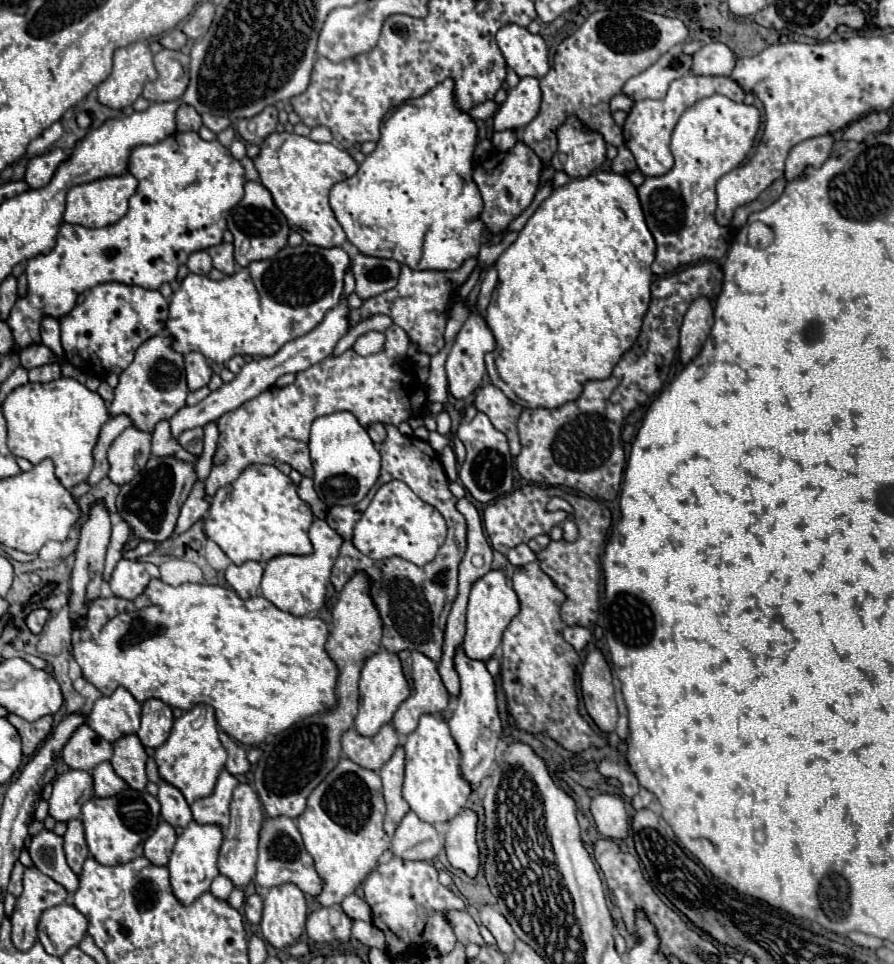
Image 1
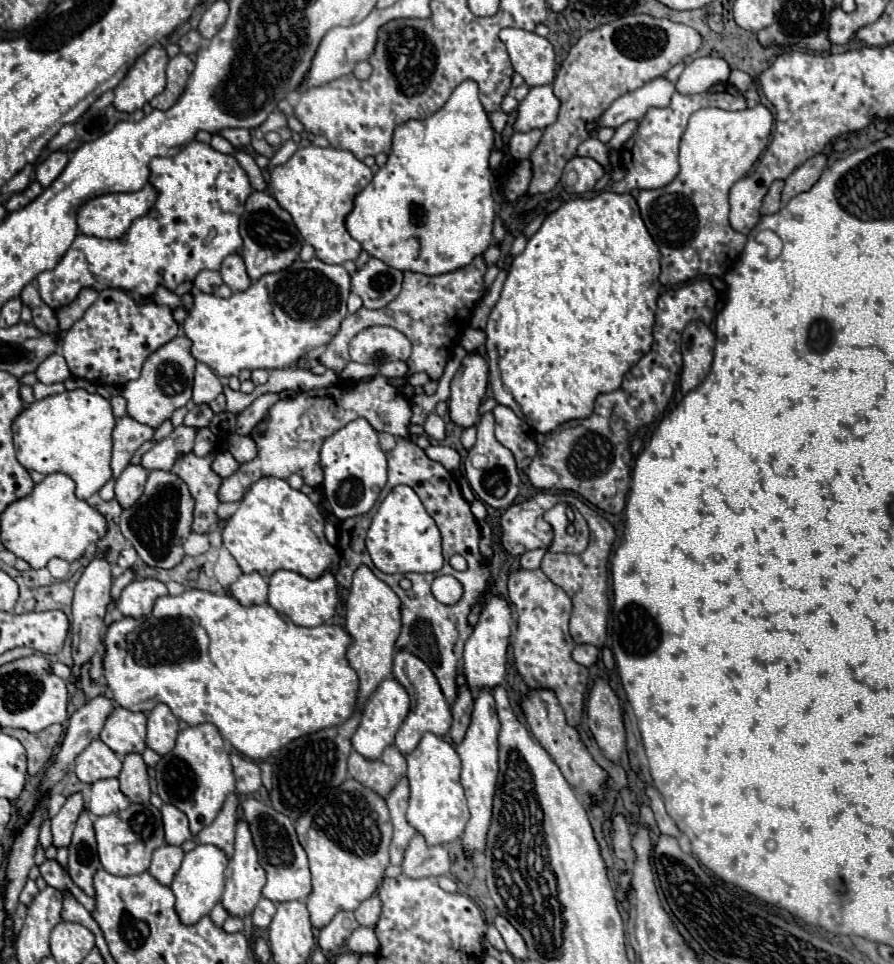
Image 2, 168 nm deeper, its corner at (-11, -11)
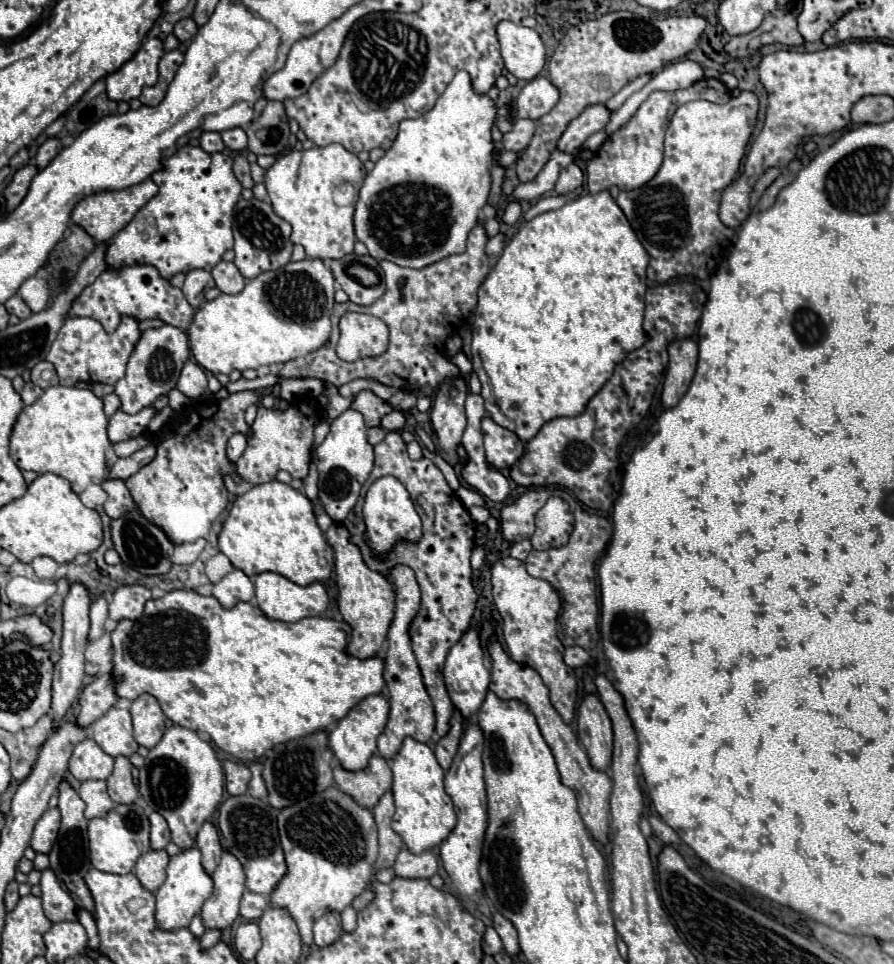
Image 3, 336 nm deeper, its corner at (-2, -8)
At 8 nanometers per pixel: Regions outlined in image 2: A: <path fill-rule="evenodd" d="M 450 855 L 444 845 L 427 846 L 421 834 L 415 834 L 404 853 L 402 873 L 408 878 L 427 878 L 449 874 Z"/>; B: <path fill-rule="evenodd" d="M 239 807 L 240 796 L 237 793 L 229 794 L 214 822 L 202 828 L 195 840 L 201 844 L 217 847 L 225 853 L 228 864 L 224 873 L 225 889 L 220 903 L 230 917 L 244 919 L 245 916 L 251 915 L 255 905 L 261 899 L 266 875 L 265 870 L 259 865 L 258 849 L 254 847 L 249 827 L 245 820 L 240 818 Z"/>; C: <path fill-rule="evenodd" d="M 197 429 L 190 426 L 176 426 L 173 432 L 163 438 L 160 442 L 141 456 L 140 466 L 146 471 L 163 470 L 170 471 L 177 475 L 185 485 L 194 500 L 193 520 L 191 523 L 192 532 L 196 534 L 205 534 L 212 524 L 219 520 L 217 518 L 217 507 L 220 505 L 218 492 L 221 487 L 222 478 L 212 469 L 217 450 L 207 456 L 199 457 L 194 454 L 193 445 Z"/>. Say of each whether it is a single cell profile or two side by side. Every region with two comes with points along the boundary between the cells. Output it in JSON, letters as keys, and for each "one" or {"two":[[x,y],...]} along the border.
{"A":"one","B":{"two":[[239,816],[234,829],[233,853],[229,859]]},"C":{"two":[[191,451],[183,453],[172,464],[170,470]]}}

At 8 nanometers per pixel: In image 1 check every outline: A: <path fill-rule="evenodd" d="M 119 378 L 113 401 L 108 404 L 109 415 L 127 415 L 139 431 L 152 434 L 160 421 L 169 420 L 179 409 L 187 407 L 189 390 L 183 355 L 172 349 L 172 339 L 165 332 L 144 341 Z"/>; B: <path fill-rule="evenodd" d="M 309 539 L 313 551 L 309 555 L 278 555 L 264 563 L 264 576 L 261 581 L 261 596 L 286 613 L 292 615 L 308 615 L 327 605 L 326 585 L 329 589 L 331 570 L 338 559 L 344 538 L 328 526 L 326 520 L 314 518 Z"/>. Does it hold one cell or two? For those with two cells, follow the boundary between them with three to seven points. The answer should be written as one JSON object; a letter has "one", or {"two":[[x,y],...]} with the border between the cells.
{"A":"one","B":"one"}

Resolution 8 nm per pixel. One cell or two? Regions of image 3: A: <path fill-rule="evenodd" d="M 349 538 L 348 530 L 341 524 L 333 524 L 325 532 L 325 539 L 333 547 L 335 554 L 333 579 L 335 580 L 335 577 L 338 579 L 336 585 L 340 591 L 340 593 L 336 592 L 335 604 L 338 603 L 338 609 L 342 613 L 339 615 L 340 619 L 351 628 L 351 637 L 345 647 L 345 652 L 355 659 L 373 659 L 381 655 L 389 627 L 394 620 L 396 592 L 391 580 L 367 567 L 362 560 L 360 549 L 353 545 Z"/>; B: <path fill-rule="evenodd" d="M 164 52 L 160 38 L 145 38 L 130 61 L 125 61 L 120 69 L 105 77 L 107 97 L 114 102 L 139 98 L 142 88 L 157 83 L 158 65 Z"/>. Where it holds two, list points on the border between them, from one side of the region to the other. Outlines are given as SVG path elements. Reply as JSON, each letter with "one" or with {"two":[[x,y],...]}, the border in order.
{"A":"one","B":"one"}

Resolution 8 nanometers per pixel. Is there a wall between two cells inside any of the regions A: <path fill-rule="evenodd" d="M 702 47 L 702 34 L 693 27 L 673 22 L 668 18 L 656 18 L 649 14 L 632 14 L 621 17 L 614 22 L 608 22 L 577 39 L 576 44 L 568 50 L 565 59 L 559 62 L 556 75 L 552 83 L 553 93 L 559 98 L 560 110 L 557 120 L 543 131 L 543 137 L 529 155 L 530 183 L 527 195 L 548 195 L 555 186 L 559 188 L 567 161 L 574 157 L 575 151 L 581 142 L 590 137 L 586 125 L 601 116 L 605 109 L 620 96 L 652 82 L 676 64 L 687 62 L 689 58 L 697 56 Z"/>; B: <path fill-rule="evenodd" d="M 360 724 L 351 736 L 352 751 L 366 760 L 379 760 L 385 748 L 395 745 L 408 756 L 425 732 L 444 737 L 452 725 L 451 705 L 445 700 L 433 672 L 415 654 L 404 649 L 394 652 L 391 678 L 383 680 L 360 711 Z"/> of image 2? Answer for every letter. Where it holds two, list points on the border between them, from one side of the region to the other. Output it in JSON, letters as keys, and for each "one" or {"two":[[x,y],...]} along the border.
{"A":"one","B":{"two":[[391,678],[393,677],[410,697],[409,709],[396,730],[393,738],[394,744]]}}

